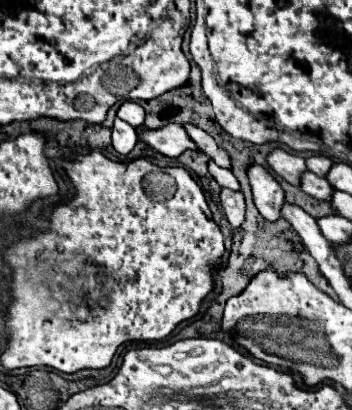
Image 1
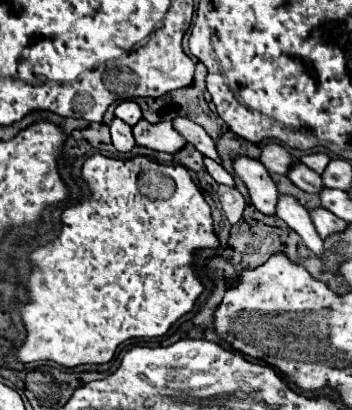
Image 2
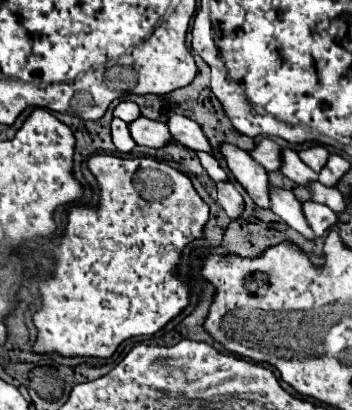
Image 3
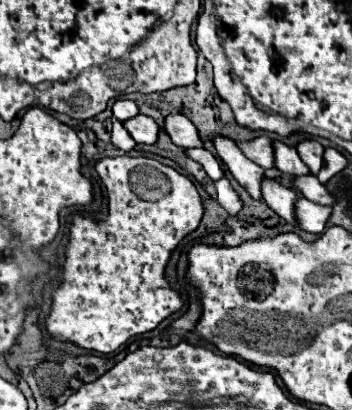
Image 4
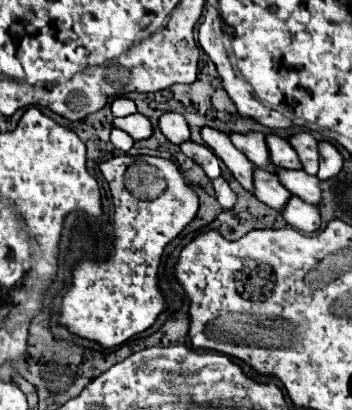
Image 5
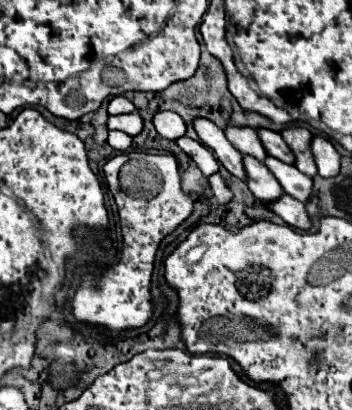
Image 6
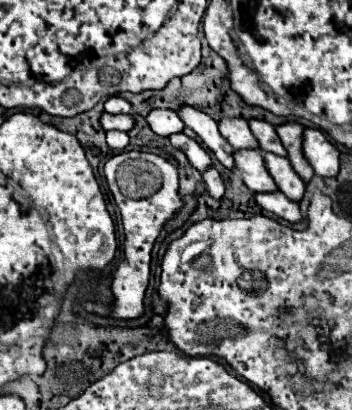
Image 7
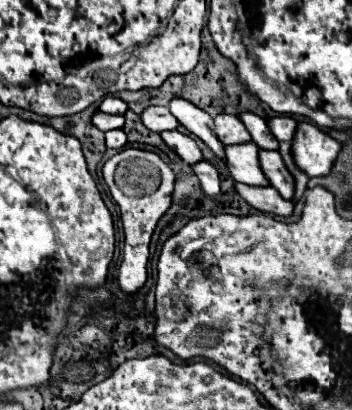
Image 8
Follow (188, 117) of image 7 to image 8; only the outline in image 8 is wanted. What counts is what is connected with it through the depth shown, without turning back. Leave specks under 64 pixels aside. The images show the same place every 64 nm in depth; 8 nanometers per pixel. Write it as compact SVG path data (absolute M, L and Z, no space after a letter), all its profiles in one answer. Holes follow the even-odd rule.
M174 98L170 102L170 112L178 118L178 122L182 126L186 126L194 136L198 136L220 160L226 162L224 156L224 144L218 140L216 132L214 132L214 120L200 108L196 108L192 102L188 100L180 100Z

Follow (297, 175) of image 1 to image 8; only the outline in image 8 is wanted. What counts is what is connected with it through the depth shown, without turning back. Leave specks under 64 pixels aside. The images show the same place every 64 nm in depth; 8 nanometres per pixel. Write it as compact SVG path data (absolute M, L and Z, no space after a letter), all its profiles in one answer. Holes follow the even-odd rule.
M218 114L214 122L216 122L216 134L226 146L230 146L230 144L246 144L246 142L252 140L250 132L246 130L246 126L242 124L242 120L238 116Z

